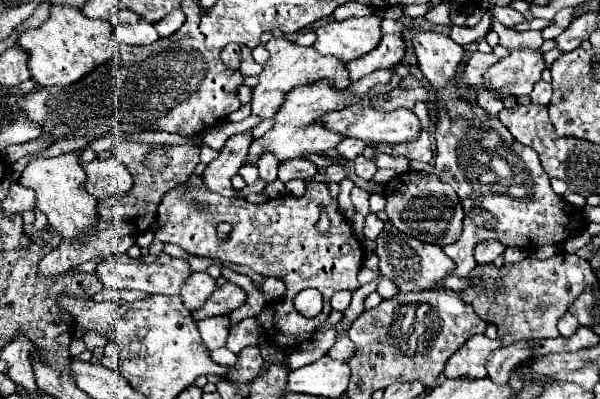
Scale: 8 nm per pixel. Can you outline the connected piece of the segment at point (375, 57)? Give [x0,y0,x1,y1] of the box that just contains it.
[347,34,405,82]

